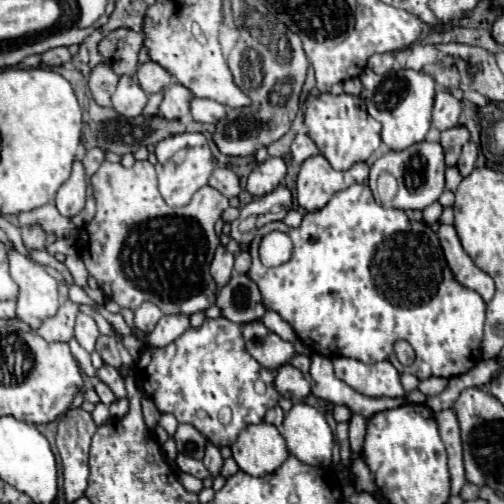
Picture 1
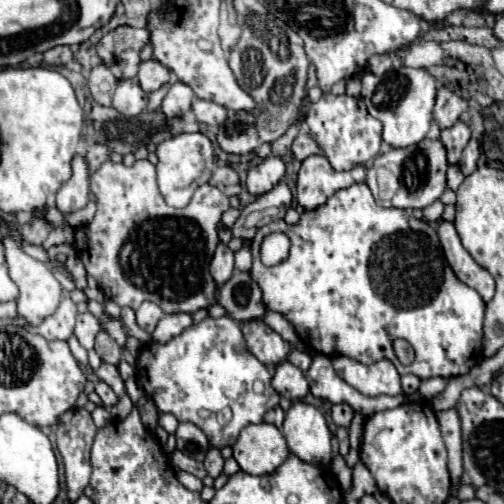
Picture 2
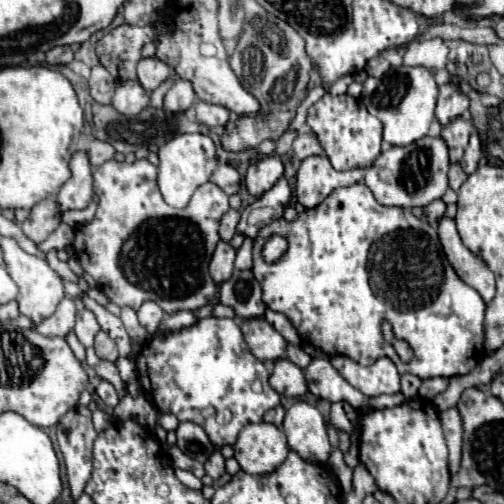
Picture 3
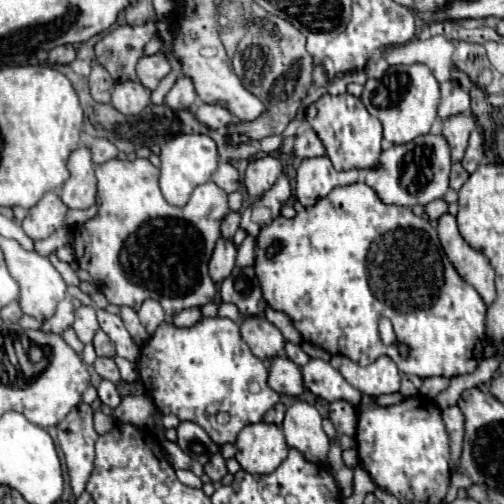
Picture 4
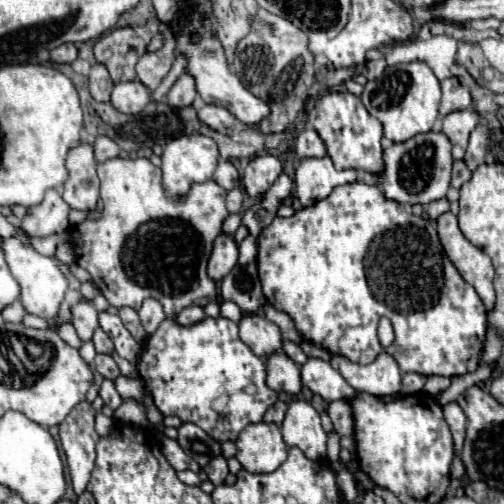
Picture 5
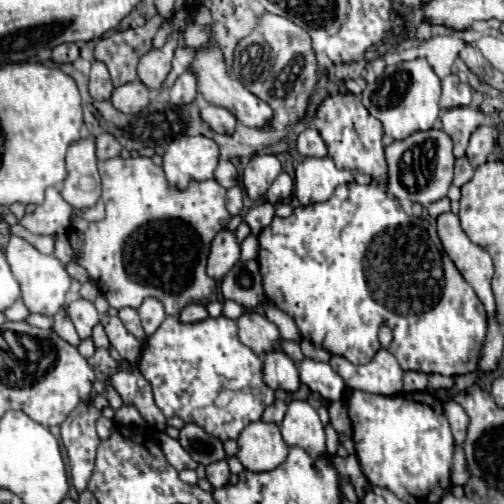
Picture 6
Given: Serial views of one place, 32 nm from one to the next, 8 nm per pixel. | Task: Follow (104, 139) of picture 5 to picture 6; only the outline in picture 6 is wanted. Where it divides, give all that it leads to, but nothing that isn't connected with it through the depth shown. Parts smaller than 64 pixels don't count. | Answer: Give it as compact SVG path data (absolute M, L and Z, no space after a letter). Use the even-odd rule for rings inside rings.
M104 132L104 134L100 134L100 136L96 138L96 156L98 156L98 160L114 158L114 156L120 154L120 150L122 150L122 148L120 148L118 140L116 140L112 134Z

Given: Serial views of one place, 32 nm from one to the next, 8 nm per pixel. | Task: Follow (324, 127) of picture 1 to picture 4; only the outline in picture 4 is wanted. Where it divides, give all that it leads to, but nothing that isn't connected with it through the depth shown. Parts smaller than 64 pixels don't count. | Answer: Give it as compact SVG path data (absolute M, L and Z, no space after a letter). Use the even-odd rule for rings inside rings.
M324 94L320 100L312 104L306 116L308 124L316 130L318 138L322 140L328 158L332 160L336 170L350 170L350 168L376 168L380 160L380 142L382 142L382 124L374 116L368 114L360 98L352 94Z

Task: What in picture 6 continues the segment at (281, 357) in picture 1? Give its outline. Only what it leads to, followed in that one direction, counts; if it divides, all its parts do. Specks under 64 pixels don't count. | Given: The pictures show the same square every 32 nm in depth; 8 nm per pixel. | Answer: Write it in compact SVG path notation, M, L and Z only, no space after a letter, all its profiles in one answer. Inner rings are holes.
M244 312L238 318L238 336L240 342L252 348L256 354L266 354L278 348L280 332L278 328L260 312Z

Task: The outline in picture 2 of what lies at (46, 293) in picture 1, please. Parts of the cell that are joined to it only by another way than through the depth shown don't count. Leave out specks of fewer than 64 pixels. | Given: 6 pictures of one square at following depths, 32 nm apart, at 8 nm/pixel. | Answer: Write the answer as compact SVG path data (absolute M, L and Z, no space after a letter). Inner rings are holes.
M2 238L4 242L4 252L6 252L6 262L8 262L8 272L10 278L18 284L20 296L18 296L18 314L28 320L30 326L38 326L44 318L52 316L62 300L62 286L56 280L54 272L40 260L28 256L12 238Z

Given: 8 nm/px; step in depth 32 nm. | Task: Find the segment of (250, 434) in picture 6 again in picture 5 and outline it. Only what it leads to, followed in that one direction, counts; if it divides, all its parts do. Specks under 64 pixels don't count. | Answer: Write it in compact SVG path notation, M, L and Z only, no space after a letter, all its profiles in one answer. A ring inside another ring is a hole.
M248 424L236 440L238 462L248 472L274 472L286 460L286 444L276 424Z

